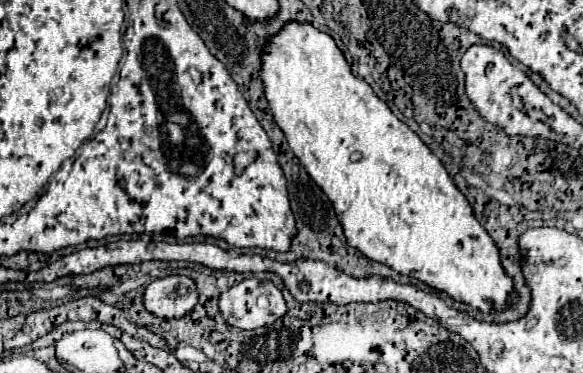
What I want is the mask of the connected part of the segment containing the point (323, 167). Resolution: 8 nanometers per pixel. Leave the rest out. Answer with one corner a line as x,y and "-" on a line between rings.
290,20
286,22
278,34
274,36
268,36
262,44
262,54
260,54
260,78
262,78
262,84
264,84
264,96
268,100
268,106
270,106
270,112
274,116
274,122
280,126
280,130
286,134
288,138
288,144
294,152
294,156
300,160
300,164
306,168
306,172
312,176
312,180
322,188
322,192
330,198
334,210
336,210
336,216
344,228
344,234
346,234
346,240
350,246
354,246
356,250
360,250
364,256
368,256
370,260
374,262
380,262
380,264
386,264
388,268
396,270
398,274
402,276
410,276
410,278
416,278
424,284
428,284
430,288
438,290
438,292
444,292
448,294
452,300
456,302
464,302
472,308
478,308
482,312
490,312
490,310
506,310
506,302
508,302
508,296
512,294
514,290
514,280
504,272
502,268
502,260
500,260
500,252
498,252
498,246
494,244
494,240
490,238
490,234
484,230
484,226
476,220
474,212
472,212
472,206
470,202
466,200
466,196
456,188
456,184
450,180
448,172
444,170
442,162
428,150
428,146
402,122
394,116
394,112
386,106
386,102
382,102
374,90
370,88
370,84
366,84
364,80
356,78
350,70
350,64
346,62
342,50
336,46
334,38
326,32
320,32
318,28
314,28
312,24
306,24
306,22
296,22
296,20

